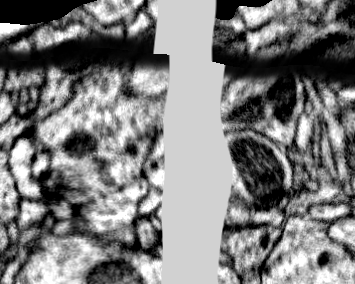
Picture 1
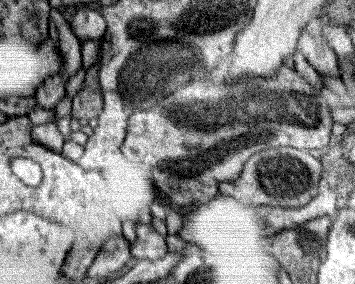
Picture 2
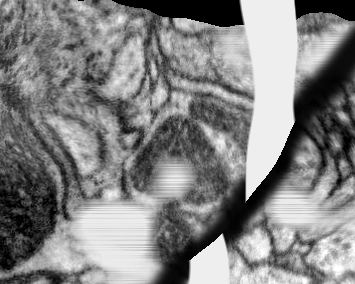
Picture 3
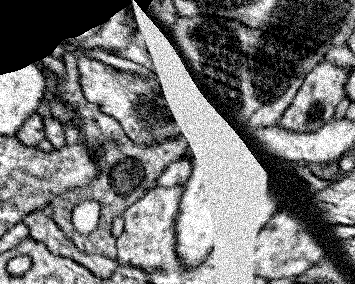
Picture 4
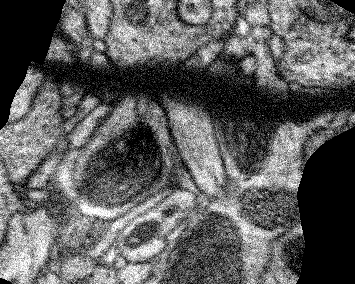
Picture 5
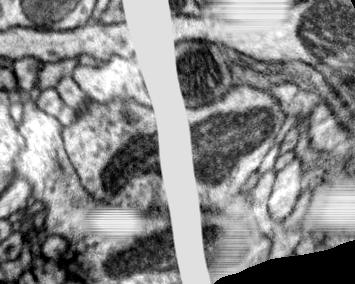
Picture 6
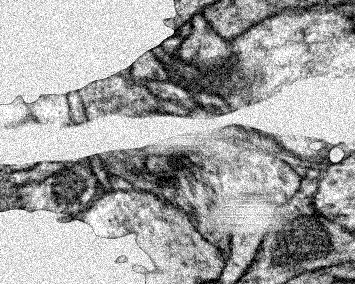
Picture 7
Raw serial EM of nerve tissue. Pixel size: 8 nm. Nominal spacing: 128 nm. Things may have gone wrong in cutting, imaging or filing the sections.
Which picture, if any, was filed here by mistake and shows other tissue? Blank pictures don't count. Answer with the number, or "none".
7

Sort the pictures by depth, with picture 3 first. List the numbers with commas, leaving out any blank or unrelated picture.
3, 6, 2, 1, 5, 4

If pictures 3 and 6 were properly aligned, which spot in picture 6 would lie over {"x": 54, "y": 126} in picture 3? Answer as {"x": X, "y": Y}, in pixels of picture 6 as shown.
{"x": 310, "y": 150}

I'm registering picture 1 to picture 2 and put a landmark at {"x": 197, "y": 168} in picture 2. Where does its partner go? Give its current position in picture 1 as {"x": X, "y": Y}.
{"x": 119, "y": 148}

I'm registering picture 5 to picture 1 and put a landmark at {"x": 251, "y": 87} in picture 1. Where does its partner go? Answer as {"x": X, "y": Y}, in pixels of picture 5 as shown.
{"x": 186, "y": 201}

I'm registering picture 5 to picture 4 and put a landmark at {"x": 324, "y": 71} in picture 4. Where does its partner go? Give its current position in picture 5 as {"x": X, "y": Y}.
{"x": 150, "y": 262}

